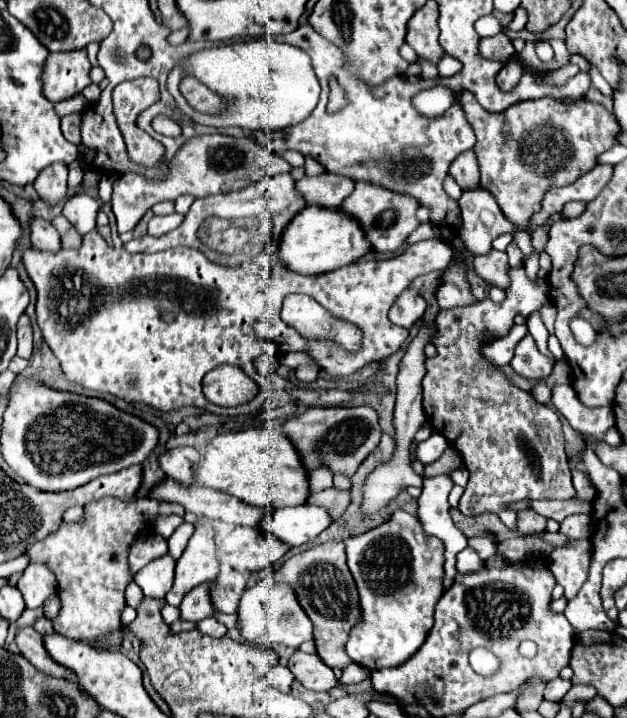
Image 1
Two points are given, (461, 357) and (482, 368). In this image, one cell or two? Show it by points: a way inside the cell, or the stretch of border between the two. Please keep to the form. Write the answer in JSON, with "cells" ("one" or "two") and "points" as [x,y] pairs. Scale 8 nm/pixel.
{"cells":"one","points":[[473,360]]}

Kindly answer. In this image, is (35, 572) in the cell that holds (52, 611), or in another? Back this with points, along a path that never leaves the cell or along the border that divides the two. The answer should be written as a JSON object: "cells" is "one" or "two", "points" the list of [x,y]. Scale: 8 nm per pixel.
{"cells":"two","points":[[42,606],[45,603],[45,600],[47,600],[47,598],[51,596],[51,594],[57,592]]}

